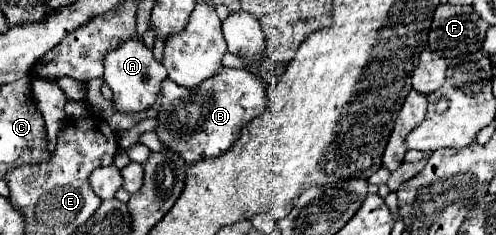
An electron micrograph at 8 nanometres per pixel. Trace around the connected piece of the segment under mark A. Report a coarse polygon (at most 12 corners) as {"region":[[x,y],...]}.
{"region":[[137,37],[107,53],[115,111],[147,111],[167,71]]}

